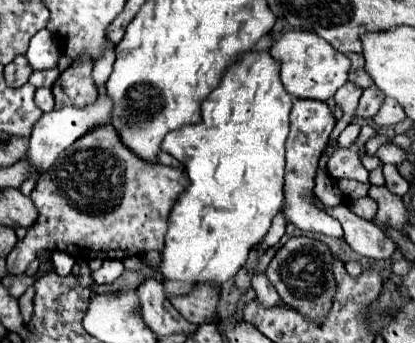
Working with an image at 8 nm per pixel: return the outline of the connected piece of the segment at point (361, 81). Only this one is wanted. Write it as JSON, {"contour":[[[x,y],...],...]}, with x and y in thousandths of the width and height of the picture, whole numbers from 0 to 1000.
{"contour":[[[841,155],[836,160],[846,172],[846,207],[841,207],[841,236],[851,236],[865,254],[889,254],[899,242],[899,230],[889,224],[889,213],[880,207],[880,172],[875,160],[860,155]]]}

